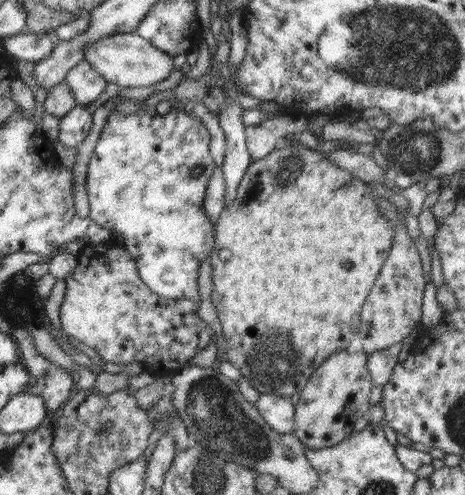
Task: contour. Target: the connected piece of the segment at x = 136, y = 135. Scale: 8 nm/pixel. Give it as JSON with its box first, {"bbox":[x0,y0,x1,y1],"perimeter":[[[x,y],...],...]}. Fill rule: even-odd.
{"bbox":[85,107,217,304],"perimeter":[[[173,107],[167,114],[158,114],[157,116],[147,114],[143,109],[137,113],[130,113],[129,115],[123,115],[116,111],[116,109],[113,109],[105,127],[101,130],[94,153],[91,155],[91,159],[89,159],[85,186],[90,209],[88,218],[99,225],[99,227],[111,231],[111,234],[115,232],[123,235],[124,248],[128,252],[131,252],[131,255],[134,257],[138,267],[139,277],[141,277],[141,281],[149,287],[149,290],[159,294],[161,297],[171,299],[187,298],[198,304],[200,303],[198,291],[199,266],[202,261],[205,261],[205,259],[211,255],[214,249],[216,234],[216,231],[213,230],[211,220],[207,218],[207,214],[203,212],[201,207],[201,205],[203,205],[207,183],[209,183],[209,177],[211,177],[213,169],[217,166],[211,156],[209,143],[211,143],[211,134],[208,132],[208,129],[196,117],[189,115],[179,107]],[[193,167],[203,167],[203,172],[196,177],[191,176],[190,173]]]}

